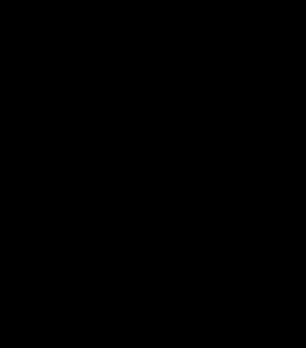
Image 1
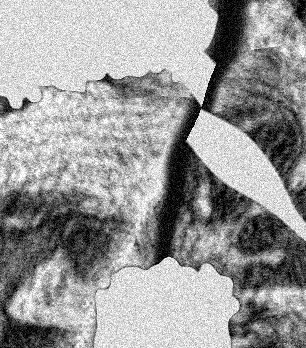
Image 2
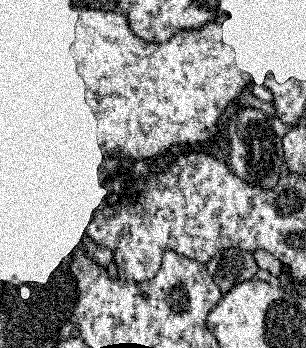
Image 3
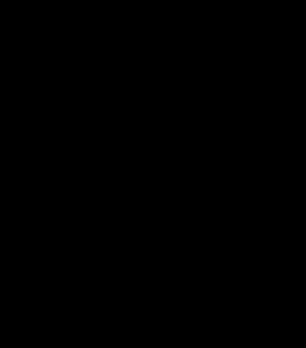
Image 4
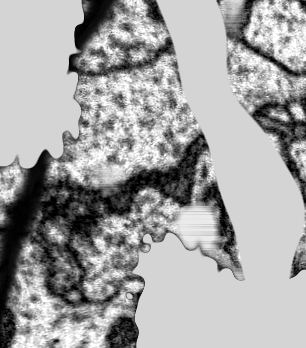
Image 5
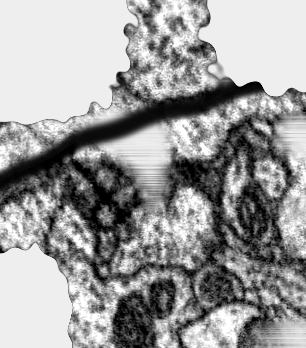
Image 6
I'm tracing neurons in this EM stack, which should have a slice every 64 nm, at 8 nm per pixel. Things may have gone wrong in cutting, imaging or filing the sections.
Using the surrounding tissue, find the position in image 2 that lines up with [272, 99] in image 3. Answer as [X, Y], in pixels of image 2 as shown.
[296, 108]

